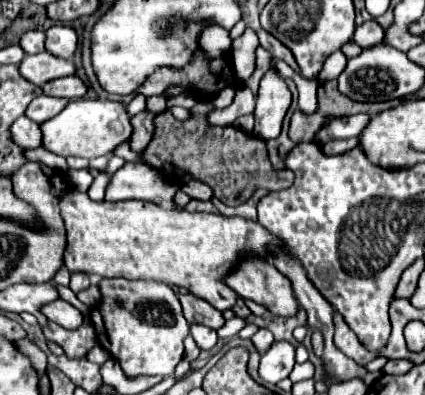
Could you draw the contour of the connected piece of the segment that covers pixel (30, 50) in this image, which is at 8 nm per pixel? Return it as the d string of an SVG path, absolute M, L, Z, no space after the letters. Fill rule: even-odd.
M30 30L30 32L24 32L20 36L20 48L26 52L26 54L38 54L38 52L44 52L44 32L40 30Z

